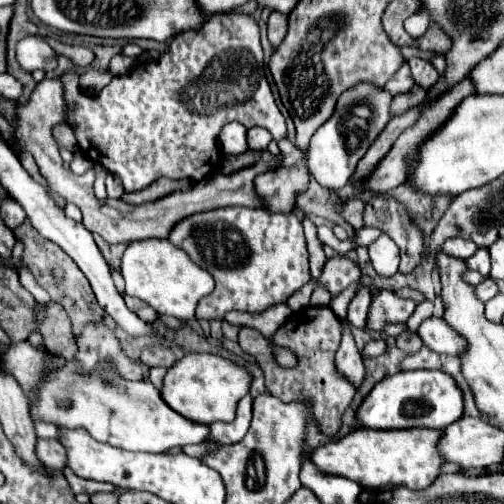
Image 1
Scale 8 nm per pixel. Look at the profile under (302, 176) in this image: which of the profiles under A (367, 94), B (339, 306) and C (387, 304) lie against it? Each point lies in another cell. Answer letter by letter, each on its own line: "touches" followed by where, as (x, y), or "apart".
A: touches (298, 160)
B: apart
C: apart

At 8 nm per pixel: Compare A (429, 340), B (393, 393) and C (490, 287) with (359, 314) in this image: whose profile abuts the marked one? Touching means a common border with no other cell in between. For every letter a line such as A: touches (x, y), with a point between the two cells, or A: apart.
A: apart
B: apart
C: apart

